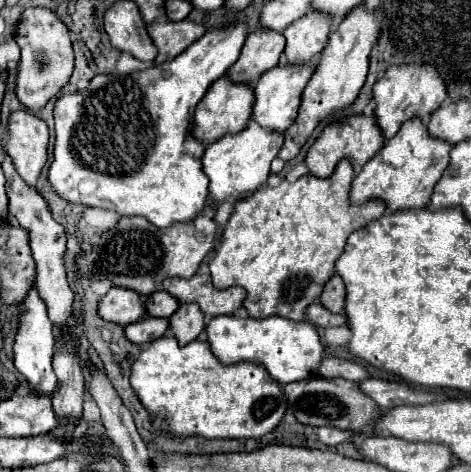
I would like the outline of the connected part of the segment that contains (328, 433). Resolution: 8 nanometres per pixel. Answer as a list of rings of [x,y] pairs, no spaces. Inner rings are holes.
[[[316,428],[318,440],[326,446],[338,446],[342,442],[350,442],[356,438],[356,432],[352,430],[338,430],[338,428]]]

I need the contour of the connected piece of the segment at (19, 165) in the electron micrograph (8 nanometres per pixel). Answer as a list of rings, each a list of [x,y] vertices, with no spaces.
[[[14,110],[8,116],[8,142],[4,152],[12,158],[20,178],[34,186],[46,164],[48,128],[46,122],[26,110]]]

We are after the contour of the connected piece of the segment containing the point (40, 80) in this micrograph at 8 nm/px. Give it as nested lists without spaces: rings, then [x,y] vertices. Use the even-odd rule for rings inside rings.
[[[24,10],[16,28],[16,42],[22,54],[16,78],[16,96],[26,108],[40,110],[66,86],[72,76],[74,50],[68,28],[52,10]]]

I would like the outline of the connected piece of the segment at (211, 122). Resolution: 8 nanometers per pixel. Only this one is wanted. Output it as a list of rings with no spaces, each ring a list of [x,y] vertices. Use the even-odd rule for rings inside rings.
[[[226,76],[218,78],[206,92],[206,96],[200,100],[194,112],[194,124],[192,124],[192,134],[196,140],[204,144],[212,144],[226,134],[236,134],[246,128],[252,116],[252,90],[246,84],[232,84]]]

